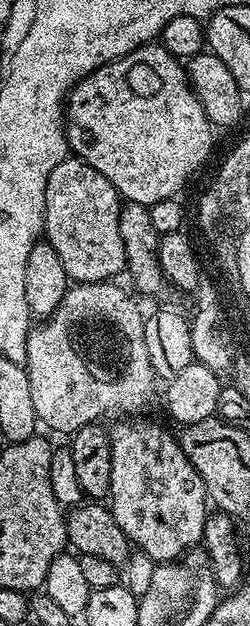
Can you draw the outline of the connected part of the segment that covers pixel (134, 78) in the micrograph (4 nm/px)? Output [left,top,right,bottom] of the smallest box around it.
[65,42,215,204]

